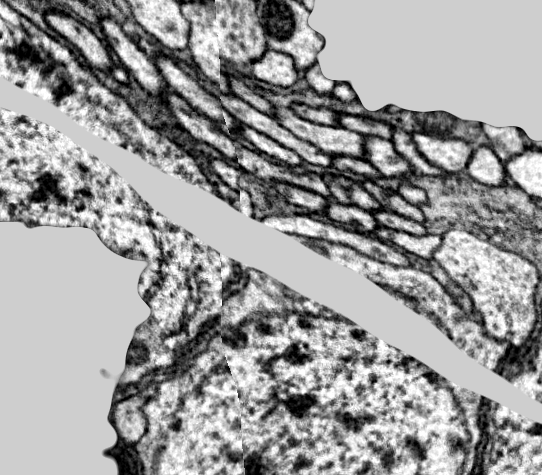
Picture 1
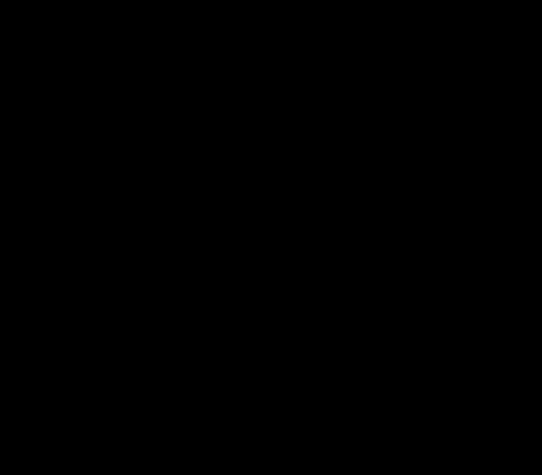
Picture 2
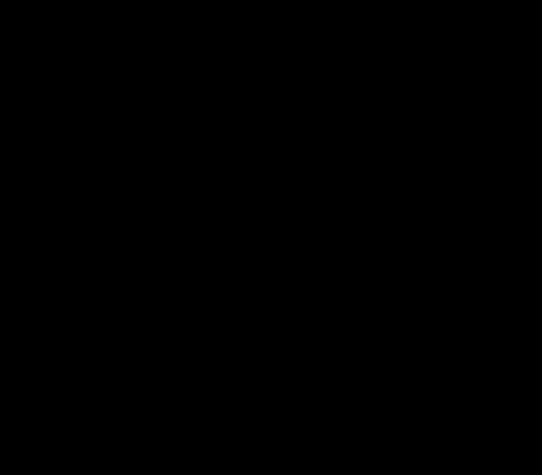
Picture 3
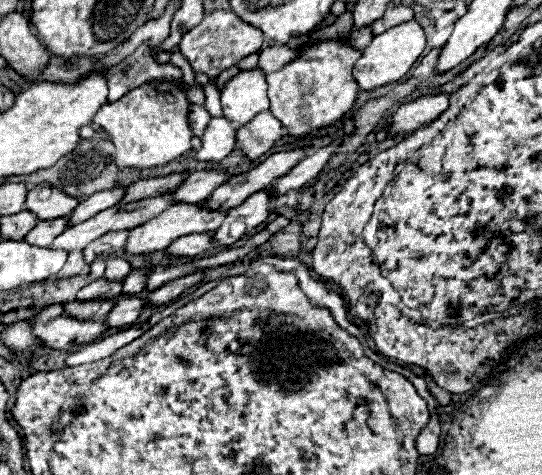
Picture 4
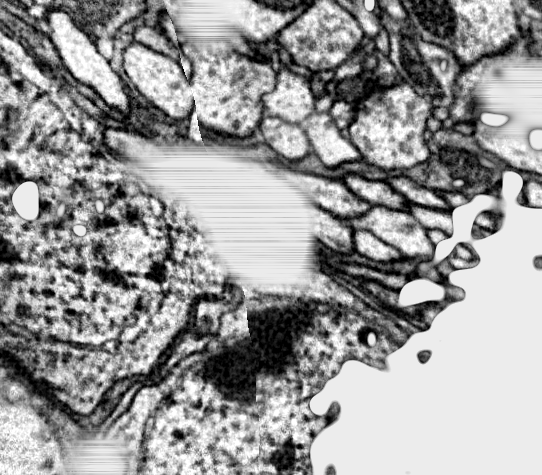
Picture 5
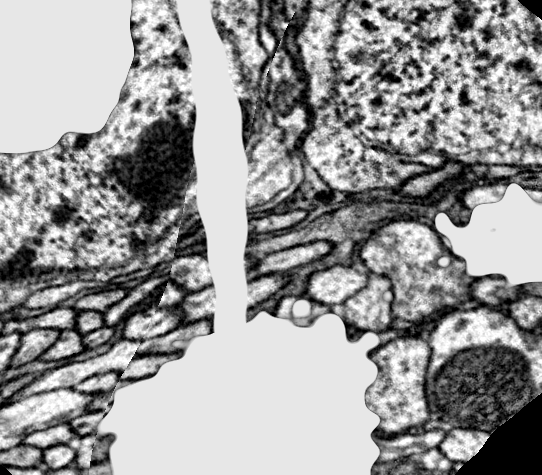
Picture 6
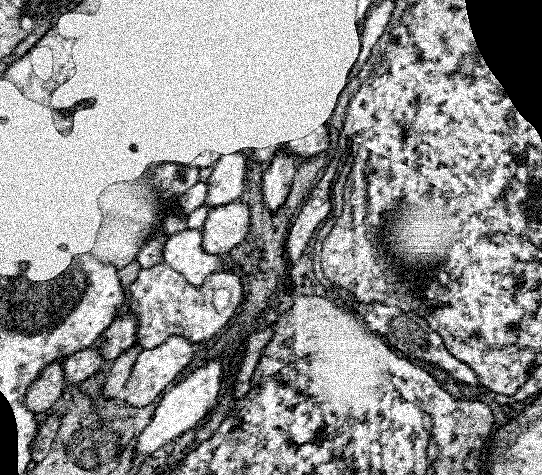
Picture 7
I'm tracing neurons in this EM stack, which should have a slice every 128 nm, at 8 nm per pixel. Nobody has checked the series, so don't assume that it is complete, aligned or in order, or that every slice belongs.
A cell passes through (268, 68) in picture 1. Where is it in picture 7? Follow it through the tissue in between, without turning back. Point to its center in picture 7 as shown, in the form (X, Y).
(225, 226)

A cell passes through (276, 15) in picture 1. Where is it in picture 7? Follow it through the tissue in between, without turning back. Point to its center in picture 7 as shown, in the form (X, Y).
(183, 250)

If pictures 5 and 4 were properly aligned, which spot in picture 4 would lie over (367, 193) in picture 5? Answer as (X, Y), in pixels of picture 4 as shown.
(172, 206)

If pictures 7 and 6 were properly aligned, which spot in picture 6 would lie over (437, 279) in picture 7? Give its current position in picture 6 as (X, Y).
(170, 119)

